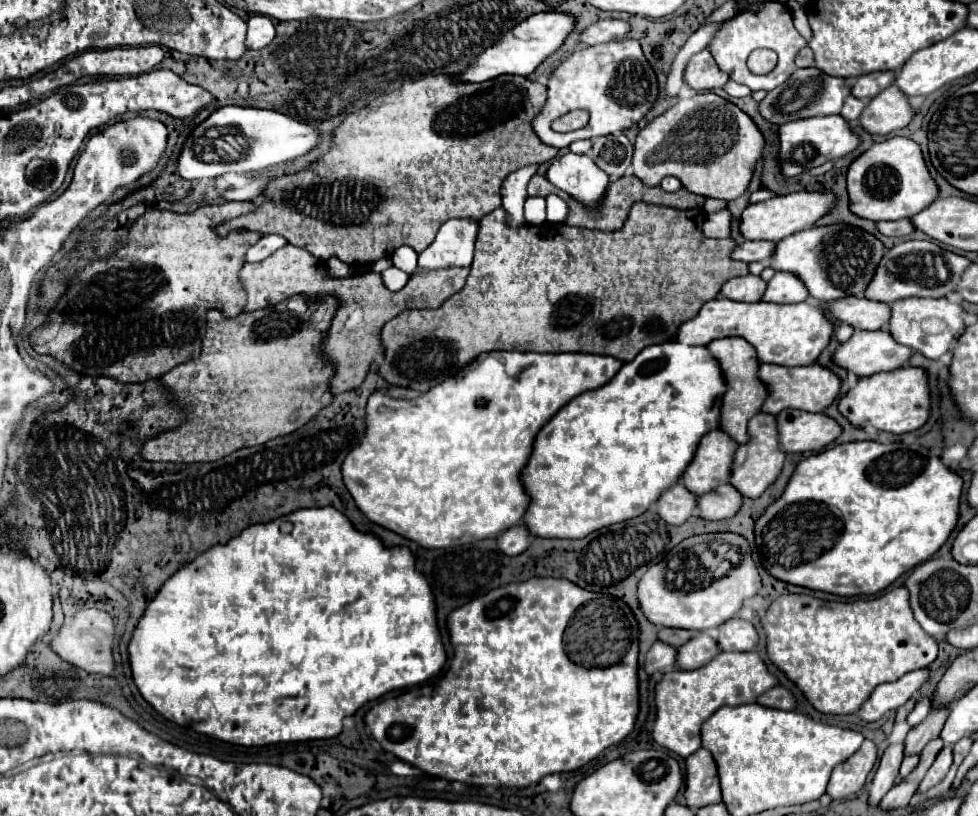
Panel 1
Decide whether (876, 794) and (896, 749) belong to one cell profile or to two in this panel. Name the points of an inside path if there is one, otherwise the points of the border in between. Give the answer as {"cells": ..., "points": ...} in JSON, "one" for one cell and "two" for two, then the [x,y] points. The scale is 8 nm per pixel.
{"cells":"one","points":[[889,771]]}

